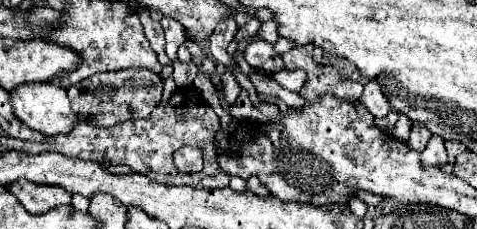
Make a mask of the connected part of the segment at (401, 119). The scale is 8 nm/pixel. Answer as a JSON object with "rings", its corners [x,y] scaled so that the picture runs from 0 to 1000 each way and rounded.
{"rings":[[[834,498],[834,533],[826,541],[826,568],[822,568],[826,603],[834,603],[839,620],[851,620],[851,603],[860,594],[860,550],[864,533],[851,515],[851,498]]]}

